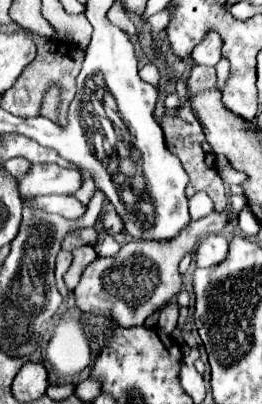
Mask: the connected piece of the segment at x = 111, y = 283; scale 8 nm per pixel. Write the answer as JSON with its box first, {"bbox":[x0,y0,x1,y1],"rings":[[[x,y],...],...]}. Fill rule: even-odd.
{"bbox":[73,212,229,328],"rings":[[[211,212],[201,220],[191,222],[185,232],[175,240],[133,240],[121,246],[113,258],[97,256],[81,274],[81,282],[73,290],[77,298],[77,308],[83,312],[103,314],[115,320],[123,328],[143,326],[145,318],[157,308],[165,306],[181,290],[181,274],[177,270],[181,258],[195,248],[195,244],[209,234],[219,234],[229,222],[229,214]]]}

